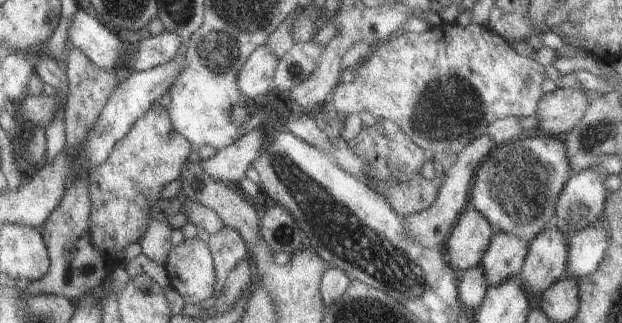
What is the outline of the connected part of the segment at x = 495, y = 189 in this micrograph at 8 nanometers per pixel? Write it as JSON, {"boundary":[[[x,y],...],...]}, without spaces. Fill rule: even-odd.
{"boundary":[[[527,133],[515,141],[497,145],[480,164],[472,180],[469,208],[480,212],[492,226],[495,233],[509,233],[528,243],[547,225],[556,213],[556,200],[571,175],[575,174],[562,138],[545,134]]]}

